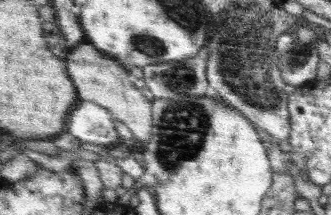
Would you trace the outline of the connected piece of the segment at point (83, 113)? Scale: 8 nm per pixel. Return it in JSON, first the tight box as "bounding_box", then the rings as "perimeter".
{"bounding_box":[67,102,123,148],"perimeter":[[[83,102],[76,106],[77,110],[71,113],[67,131],[74,134],[85,144],[96,144],[110,148],[123,142],[117,126],[115,126],[114,112],[96,102]]]}

